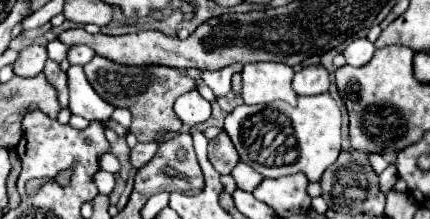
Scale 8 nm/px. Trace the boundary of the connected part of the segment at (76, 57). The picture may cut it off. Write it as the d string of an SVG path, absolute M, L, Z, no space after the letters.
M72 46L68 52L70 64L80 64L80 66L88 64L94 56L96 56L96 52L90 46Z

